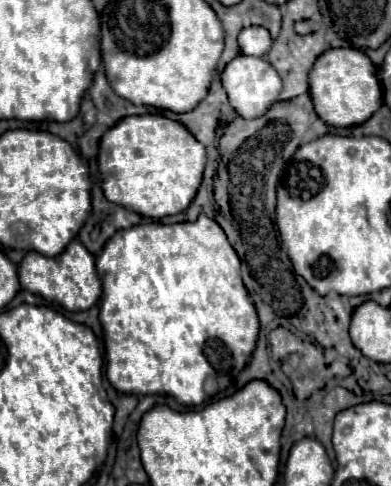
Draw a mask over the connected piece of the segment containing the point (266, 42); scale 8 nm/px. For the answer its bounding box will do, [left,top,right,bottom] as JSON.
[239,27,271,57]

